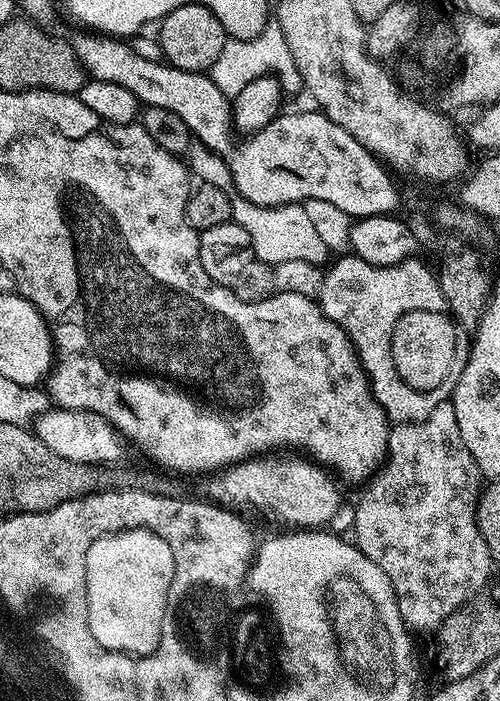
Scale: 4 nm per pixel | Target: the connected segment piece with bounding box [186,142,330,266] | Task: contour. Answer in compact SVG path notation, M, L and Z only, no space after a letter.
M192 142L188 145L186 153L186 167L193 177L201 184L218 186L220 190L231 194L229 198L232 207L231 219L246 234L250 234L250 242L255 259L275 266L289 260L298 259L316 265L323 265L323 260L330 256L326 243L322 242L320 235L314 230L313 223L309 221L306 210L299 203L290 204L273 203L271 206L255 204L247 200L242 193L236 191L236 183L232 181L232 172L228 169L228 161L205 144Z

